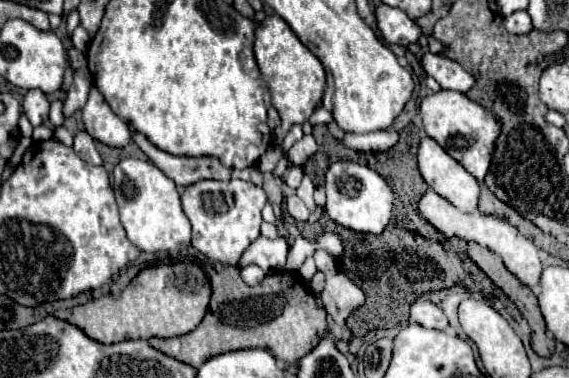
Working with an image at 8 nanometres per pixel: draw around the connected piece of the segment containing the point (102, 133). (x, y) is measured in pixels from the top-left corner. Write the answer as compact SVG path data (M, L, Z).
M95 85L89 91L87 103L81 109L81 113L83 113L83 125L93 139L109 147L125 147L131 141L129 125L111 111L111 107L105 103Z

